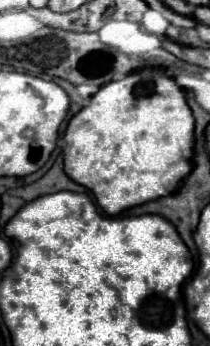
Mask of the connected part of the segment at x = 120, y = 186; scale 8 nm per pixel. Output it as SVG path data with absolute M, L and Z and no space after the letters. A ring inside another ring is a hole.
M158 67L138 69L120 81L110 81L100 87L90 103L82 107L64 131L64 171L78 185L90 189L96 203L106 215L114 217L136 205L168 197L180 181L194 169L194 115L186 103L178 83Z

